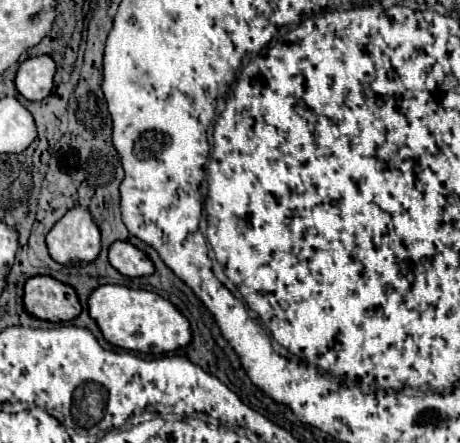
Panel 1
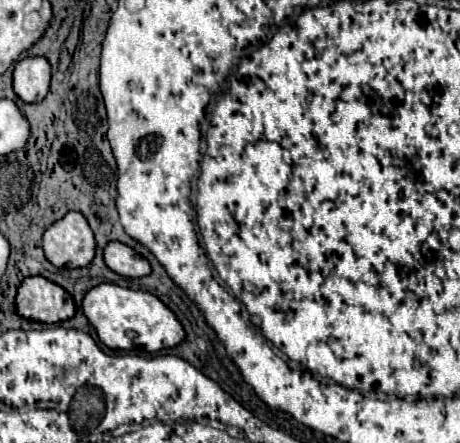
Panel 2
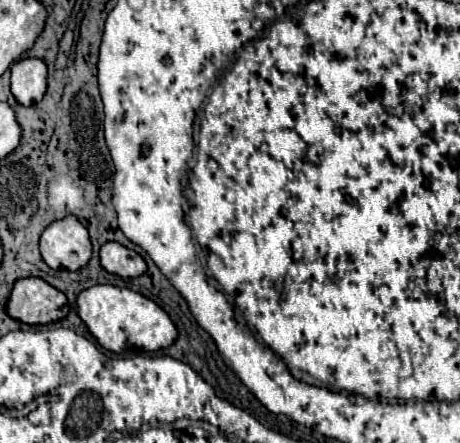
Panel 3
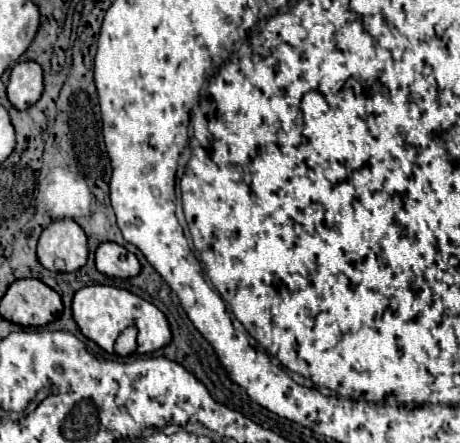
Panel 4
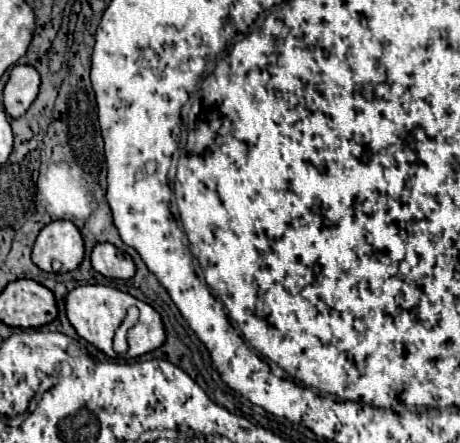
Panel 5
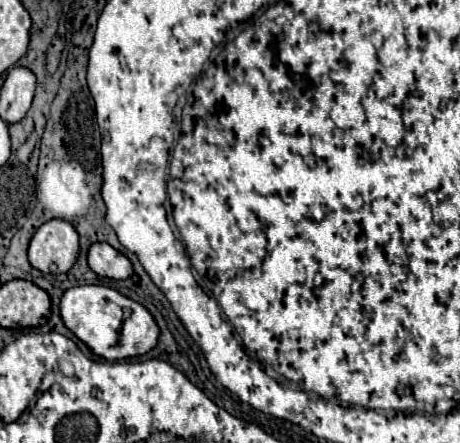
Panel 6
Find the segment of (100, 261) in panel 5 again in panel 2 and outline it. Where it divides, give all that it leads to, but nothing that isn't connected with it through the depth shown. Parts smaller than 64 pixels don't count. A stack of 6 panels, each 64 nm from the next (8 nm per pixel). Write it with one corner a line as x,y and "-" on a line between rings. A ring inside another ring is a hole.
110,242
104,250
104,260
106,260
106,266
120,276
140,278
152,272
150,262
122,242

